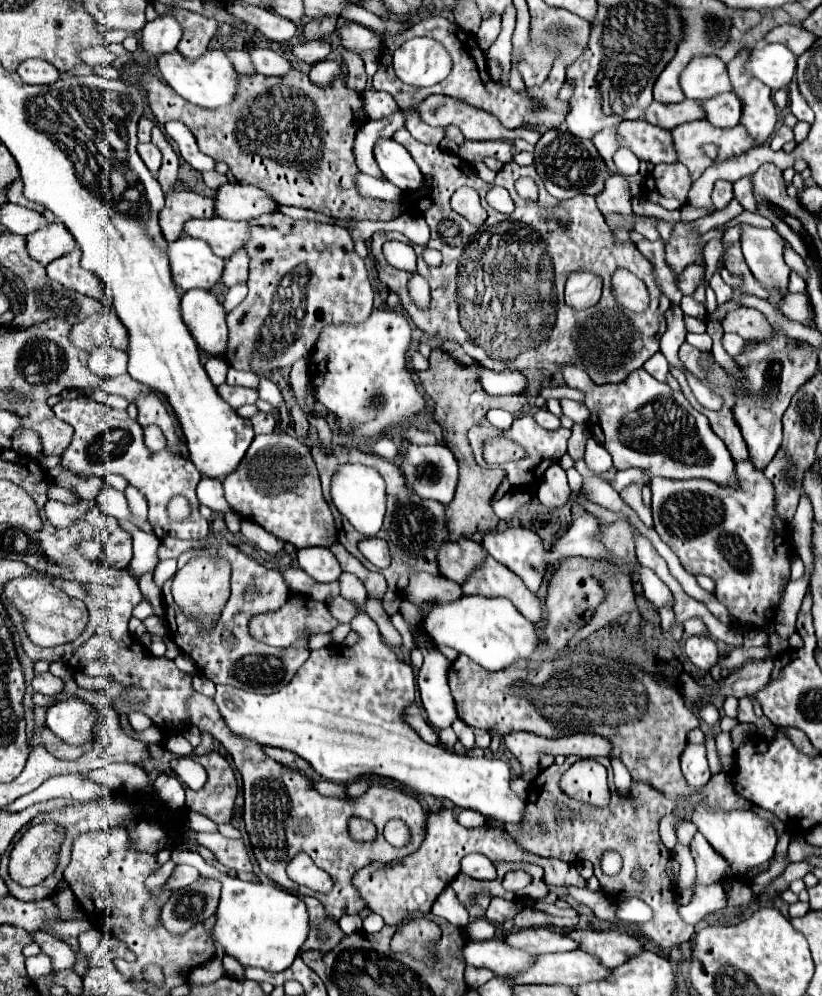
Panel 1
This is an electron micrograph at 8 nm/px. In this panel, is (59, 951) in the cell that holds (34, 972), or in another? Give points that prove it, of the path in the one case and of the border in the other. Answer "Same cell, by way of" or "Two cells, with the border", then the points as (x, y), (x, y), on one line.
Two cells, with the border (42, 951), (52, 958), (53, 970)

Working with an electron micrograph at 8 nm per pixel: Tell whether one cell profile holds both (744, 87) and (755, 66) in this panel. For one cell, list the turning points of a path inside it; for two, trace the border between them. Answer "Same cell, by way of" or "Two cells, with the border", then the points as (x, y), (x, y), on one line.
Two cells, with the border (749, 48), (748, 58), (745, 62), (744, 67), (744, 73), (749, 78), (756, 78), (757, 80), (763, 82), (764, 85), (769, 86), (773, 93)

